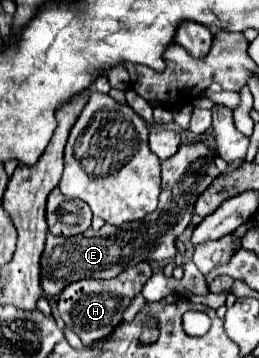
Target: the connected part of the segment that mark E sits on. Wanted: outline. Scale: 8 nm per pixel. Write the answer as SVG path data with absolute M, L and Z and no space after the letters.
M187 140L179 146L179 150L171 158L161 162L163 190L155 214L149 214L143 220L123 226L105 224L97 232L87 230L85 234L77 234L71 238L59 238L49 234L41 258L41 286L45 296L57 296L67 284L83 278L113 278L125 268L131 268L143 260L151 262L151 260L175 258L173 242L189 226L197 196L213 182L213 178L219 176L215 166L217 154L207 150L209 146L205 142Z

